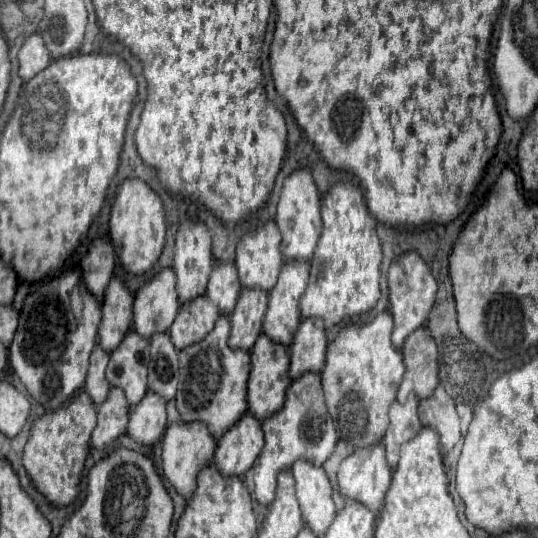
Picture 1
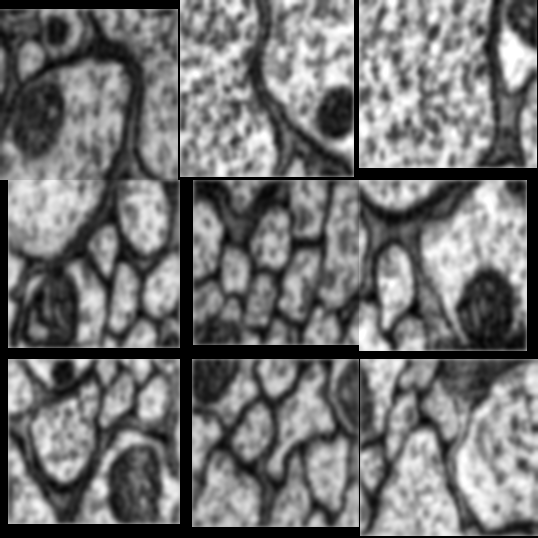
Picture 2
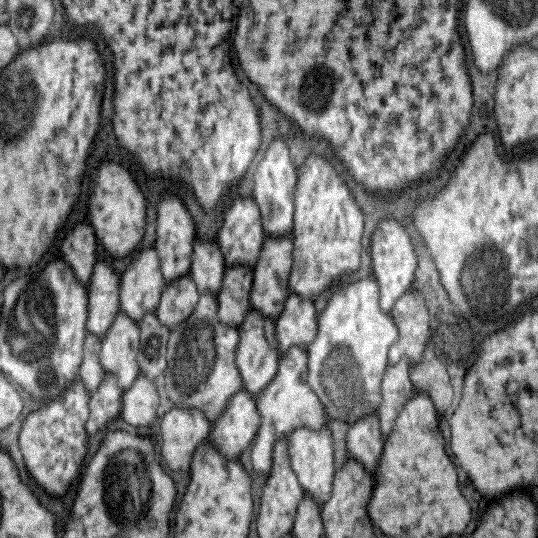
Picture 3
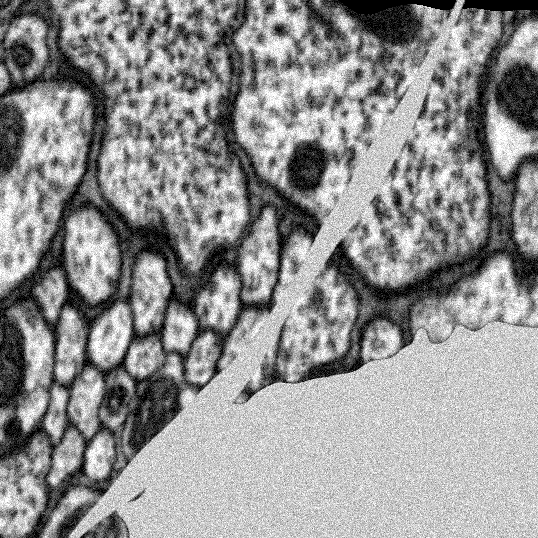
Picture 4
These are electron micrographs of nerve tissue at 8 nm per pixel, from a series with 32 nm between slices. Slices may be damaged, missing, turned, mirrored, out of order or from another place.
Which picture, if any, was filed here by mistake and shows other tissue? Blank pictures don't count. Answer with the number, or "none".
none

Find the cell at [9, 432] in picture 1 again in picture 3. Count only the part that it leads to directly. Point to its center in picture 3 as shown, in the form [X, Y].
[2, 404]

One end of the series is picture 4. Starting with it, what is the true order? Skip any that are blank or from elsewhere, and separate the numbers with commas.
4, 2, 3, 1

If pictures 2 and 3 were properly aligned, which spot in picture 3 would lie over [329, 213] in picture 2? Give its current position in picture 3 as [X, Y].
[297, 202]

